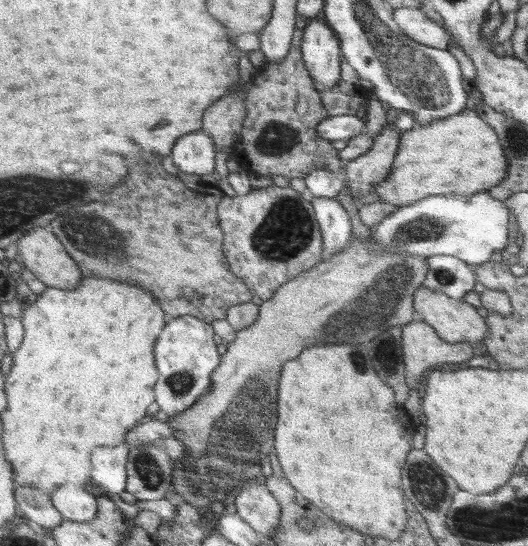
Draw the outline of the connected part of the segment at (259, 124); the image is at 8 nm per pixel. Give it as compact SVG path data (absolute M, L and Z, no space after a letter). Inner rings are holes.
M296 28L287 57L281 63L269 61L267 66L257 68L256 74L250 77L251 87L246 96L247 116L237 150L233 151L235 161L247 172L270 178L305 179L317 170L338 173L346 164L329 140L317 133L317 124L329 118L329 113L303 62L302 38L303 29Z

